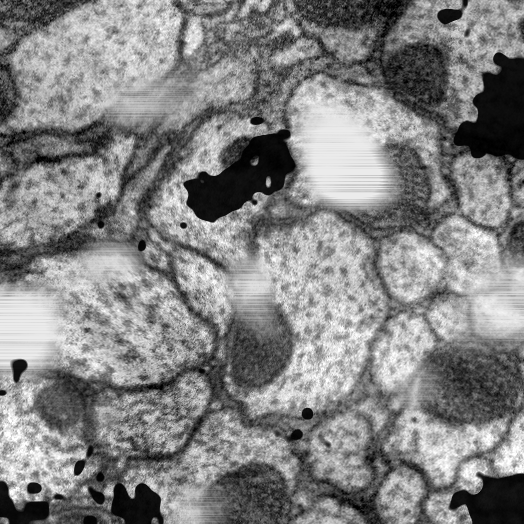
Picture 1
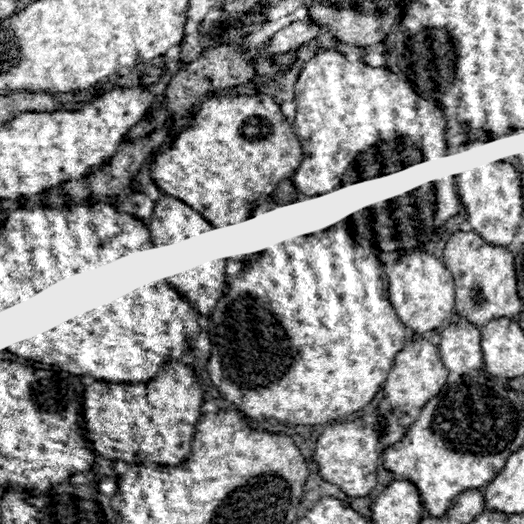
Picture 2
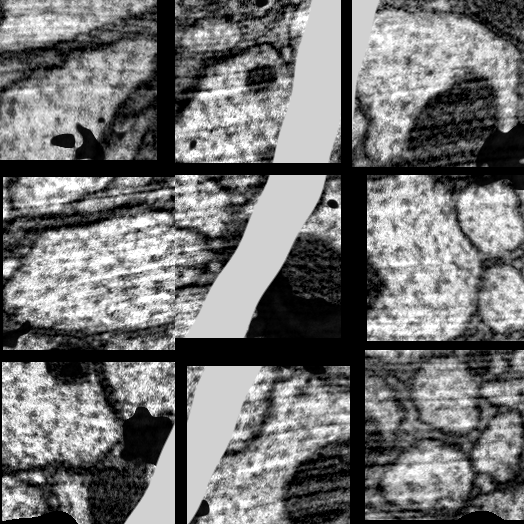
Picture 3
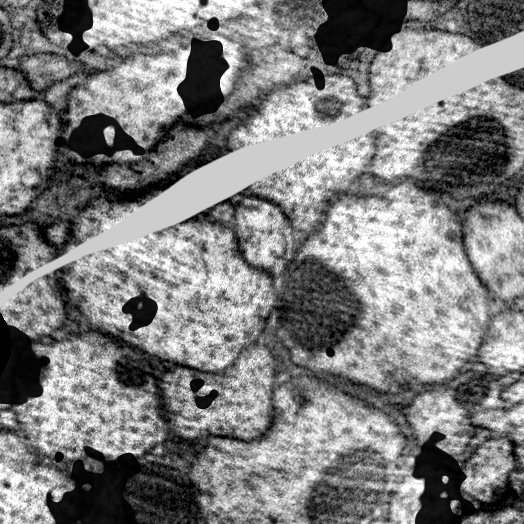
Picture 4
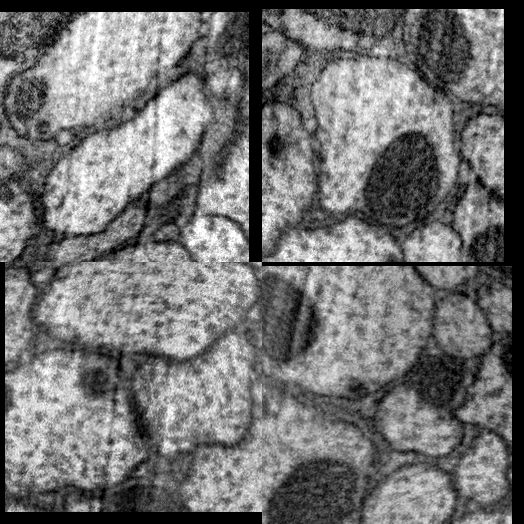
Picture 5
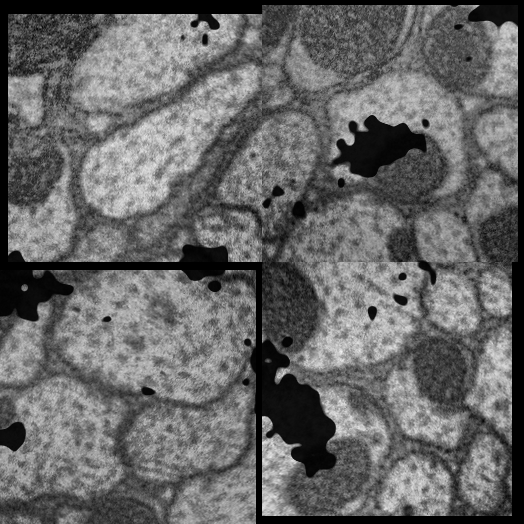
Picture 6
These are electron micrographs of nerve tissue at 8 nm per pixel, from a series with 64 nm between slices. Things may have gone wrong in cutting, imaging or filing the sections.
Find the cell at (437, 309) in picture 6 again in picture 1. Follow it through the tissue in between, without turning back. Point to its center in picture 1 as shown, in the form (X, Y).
(405, 345)

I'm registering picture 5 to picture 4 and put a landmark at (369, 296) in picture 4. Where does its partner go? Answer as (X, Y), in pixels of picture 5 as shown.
(328, 313)

